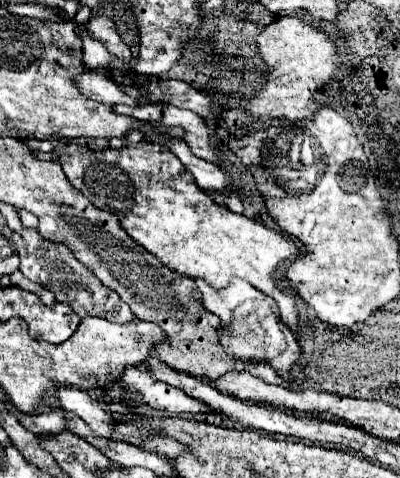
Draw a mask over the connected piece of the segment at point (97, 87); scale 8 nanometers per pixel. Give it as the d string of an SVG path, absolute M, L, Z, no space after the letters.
M85 70L79 78L79 90L85 94L85 96L91 96L93 100L99 100L99 102L105 102L105 104L129 104L129 106L135 106L135 102L121 92L121 88L105 78L105 74L101 72L91 72L91 70Z

